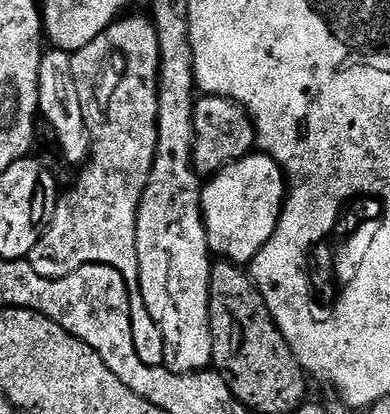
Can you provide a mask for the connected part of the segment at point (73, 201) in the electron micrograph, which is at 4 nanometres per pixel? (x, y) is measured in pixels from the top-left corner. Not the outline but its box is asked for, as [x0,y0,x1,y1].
[29,16,166,366]

